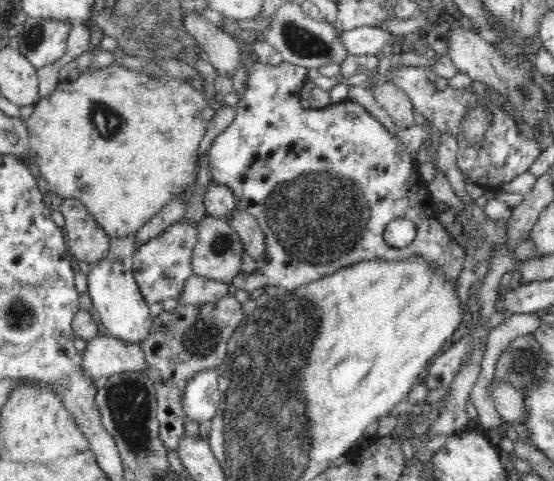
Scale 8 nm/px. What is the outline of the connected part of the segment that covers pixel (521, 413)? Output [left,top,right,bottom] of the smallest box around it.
[492,378,527,424]

